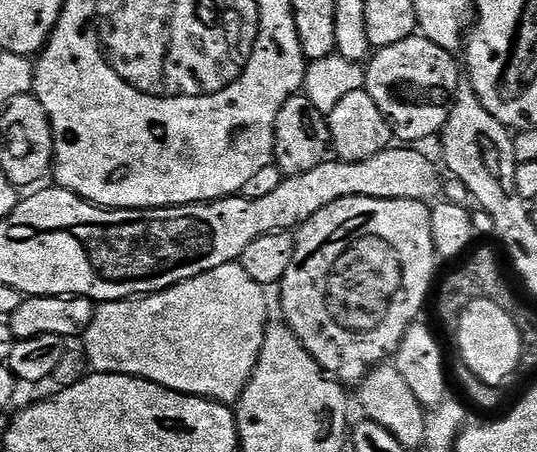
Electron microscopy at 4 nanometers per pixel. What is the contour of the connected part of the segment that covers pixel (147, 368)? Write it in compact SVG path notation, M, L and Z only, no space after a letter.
M238 262L207 270L194 280L184 280L173 288L131 300L111 300L94 311L91 326L83 334L83 351L93 372L137 376L164 388L236 405L257 365L265 329L270 323L266 289L255 282Z

